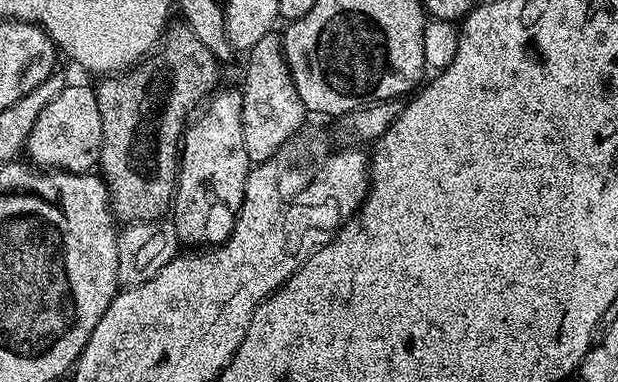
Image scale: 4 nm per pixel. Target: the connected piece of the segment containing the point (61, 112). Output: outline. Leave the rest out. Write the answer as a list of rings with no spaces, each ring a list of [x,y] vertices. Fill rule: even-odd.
[[[85,84],[62,88],[61,93],[35,118],[35,126],[27,138],[24,151],[38,169],[58,172],[93,172],[98,167],[103,146],[103,122],[99,118],[96,91]]]

